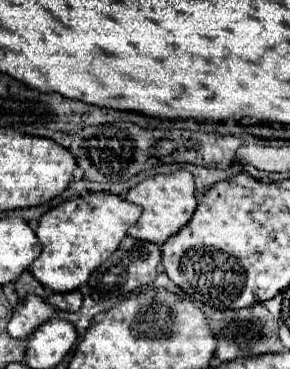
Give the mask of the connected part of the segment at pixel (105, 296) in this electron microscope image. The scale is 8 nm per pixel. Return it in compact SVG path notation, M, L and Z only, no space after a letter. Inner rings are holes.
M125 237L121 241L119 249L105 263L101 263L93 271L93 275L89 277L91 297L95 301L117 301L117 299L123 299L129 291L133 291L133 289L137 289L141 285L149 285L149 283L155 281L159 261L161 261L161 247L157 247L155 243L141 243L141 241L133 239L133 237Z

